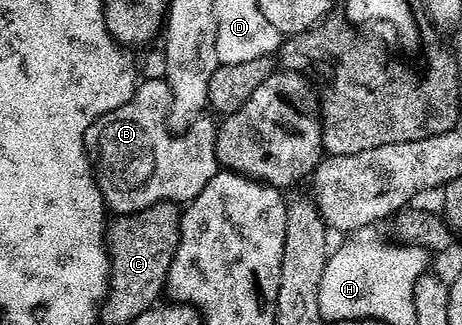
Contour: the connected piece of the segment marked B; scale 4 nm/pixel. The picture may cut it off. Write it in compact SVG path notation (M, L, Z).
M165 79L143 80L128 103L96 118L87 127L84 147L111 214L139 213L161 201L189 203L204 191L208 179L219 172L214 150L218 134L215 122L199 115L191 120L177 141L169 122L171 103L172 95Z

